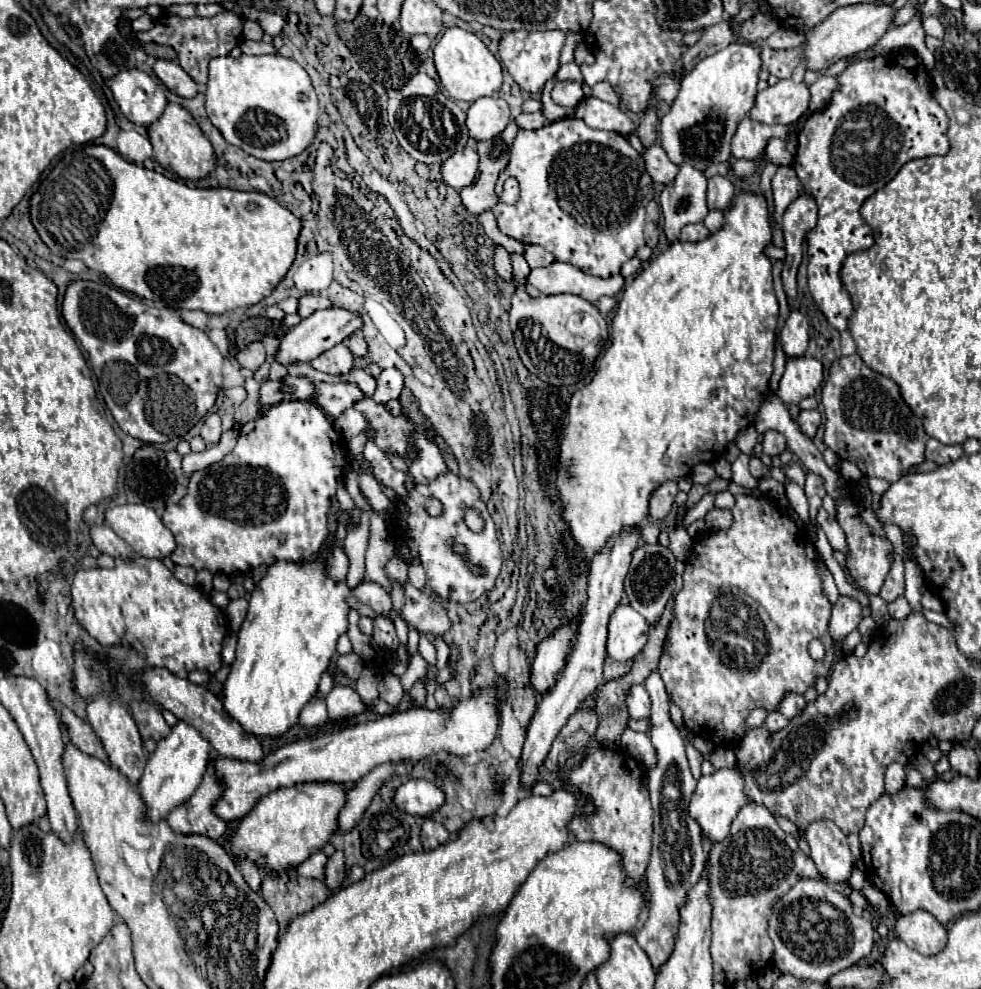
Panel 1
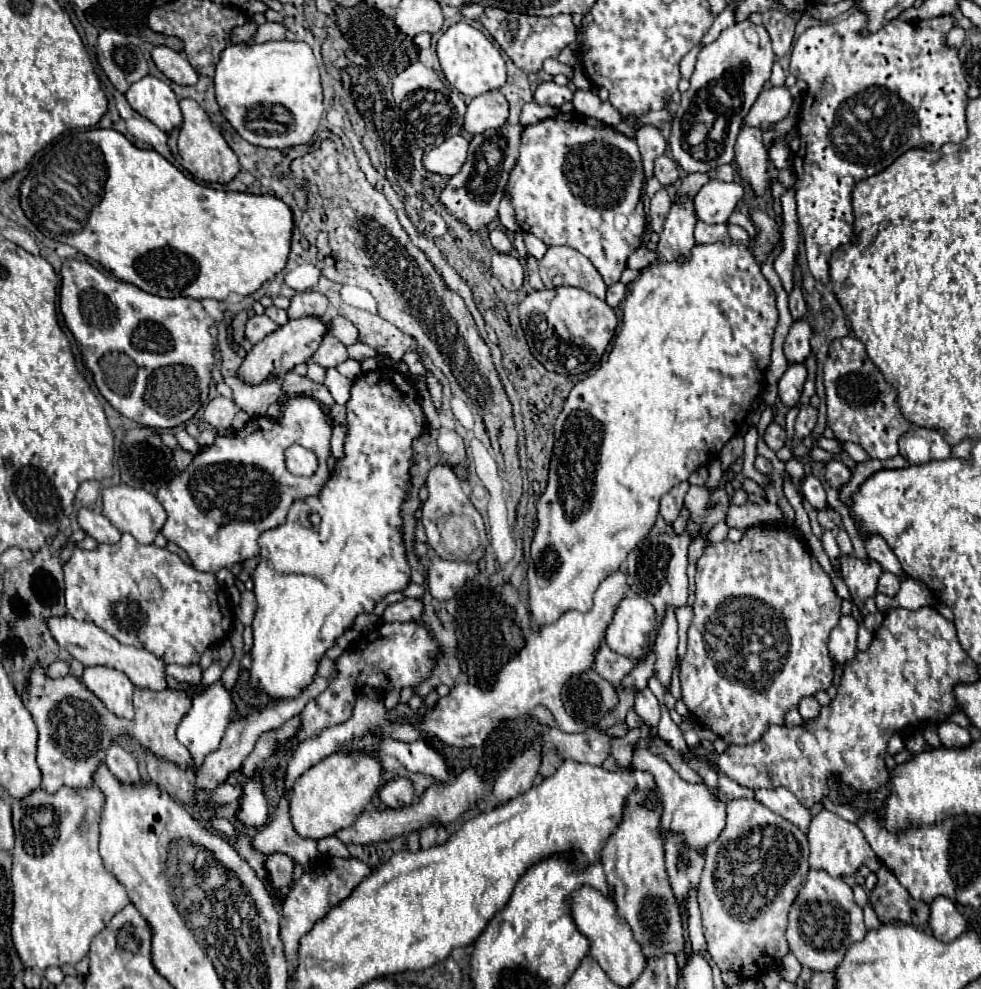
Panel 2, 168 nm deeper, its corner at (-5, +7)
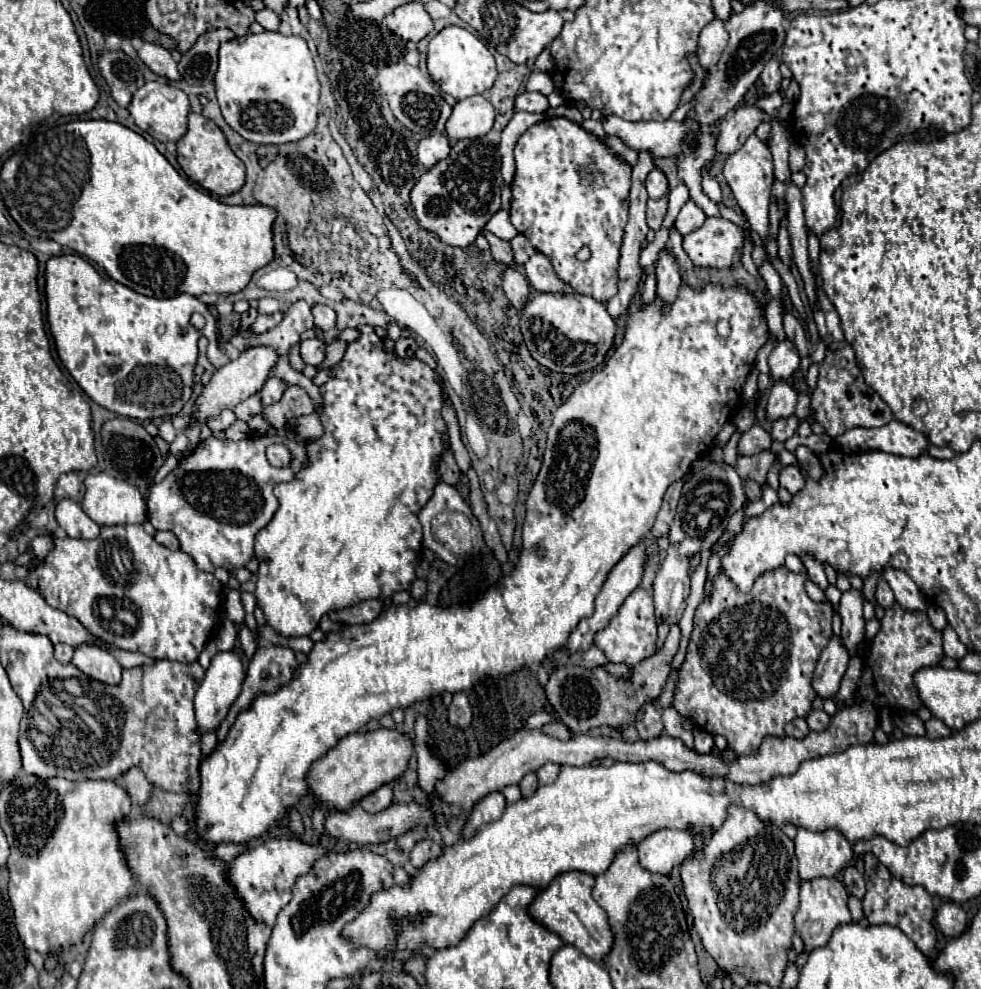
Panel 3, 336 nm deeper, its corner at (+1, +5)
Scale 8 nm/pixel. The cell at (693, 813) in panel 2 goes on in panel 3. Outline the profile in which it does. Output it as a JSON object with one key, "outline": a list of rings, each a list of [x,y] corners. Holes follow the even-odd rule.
{"outline":[[[658,830],[638,844],[638,862],[648,872],[670,874],[694,850],[692,832]]]}

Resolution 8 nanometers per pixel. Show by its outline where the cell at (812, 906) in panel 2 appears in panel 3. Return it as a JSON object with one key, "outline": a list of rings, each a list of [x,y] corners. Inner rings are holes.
{"outline":[[[814,878],[808,882],[802,882],[800,886],[800,908],[794,916],[796,932],[802,936],[806,950],[814,950],[826,940],[830,940],[830,932],[838,924],[848,924],[852,922],[850,912],[848,912],[848,892],[842,886],[840,880],[836,878]]]}

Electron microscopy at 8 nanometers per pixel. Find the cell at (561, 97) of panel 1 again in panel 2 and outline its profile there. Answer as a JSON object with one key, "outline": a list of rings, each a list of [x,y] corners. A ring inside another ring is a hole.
{"outline":[[[544,82],[536,88],[534,92],[534,102],[536,104],[550,104],[550,106],[562,106],[564,102],[570,102],[574,92],[568,86],[558,86],[556,82]]]}

